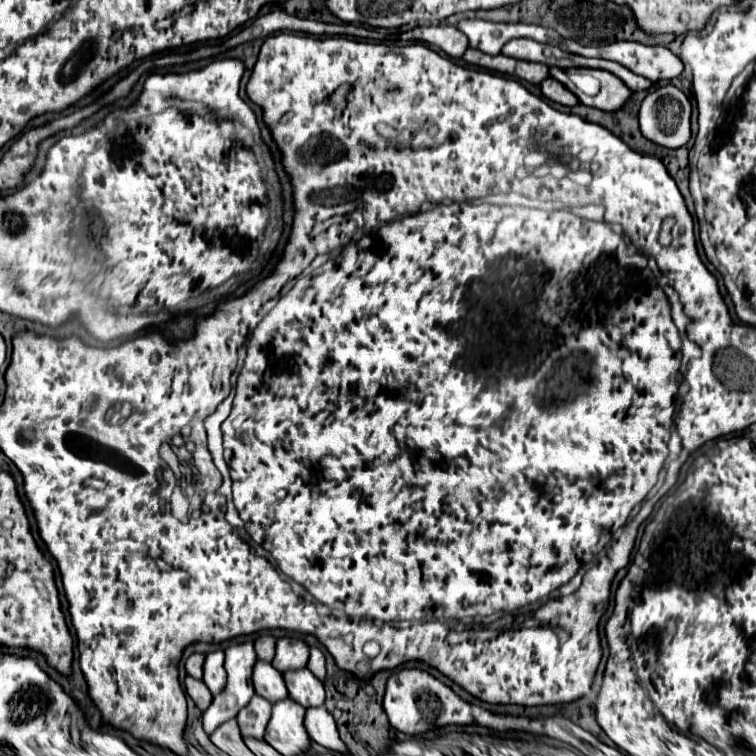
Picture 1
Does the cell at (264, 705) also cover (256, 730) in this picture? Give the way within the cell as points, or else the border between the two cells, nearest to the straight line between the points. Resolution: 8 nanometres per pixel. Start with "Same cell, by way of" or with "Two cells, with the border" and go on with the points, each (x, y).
Same cell, by way of (262, 718)

